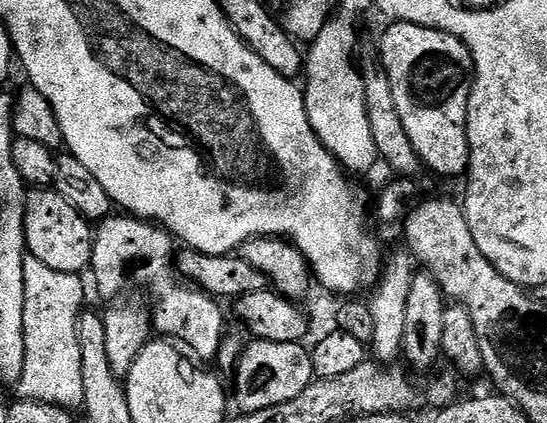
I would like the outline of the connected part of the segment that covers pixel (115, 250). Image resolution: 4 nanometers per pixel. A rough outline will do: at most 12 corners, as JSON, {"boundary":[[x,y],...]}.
{"boundary":[[134,215],[103,218],[89,273],[107,303],[151,289],[158,336],[214,362],[220,304],[180,281],[175,239]]}

